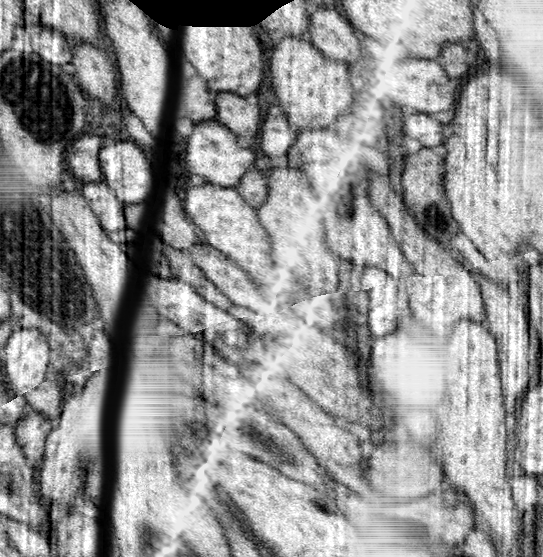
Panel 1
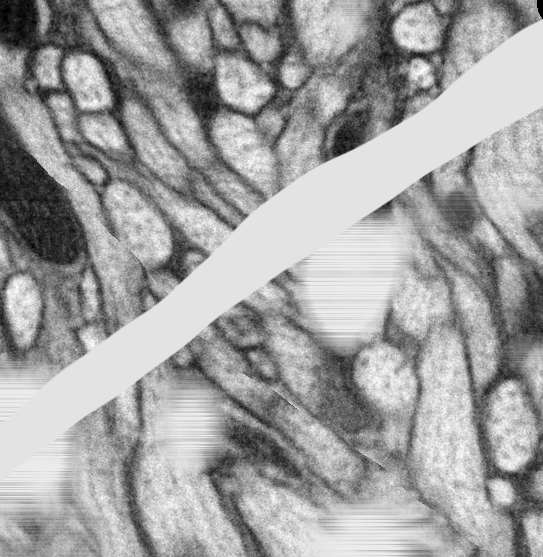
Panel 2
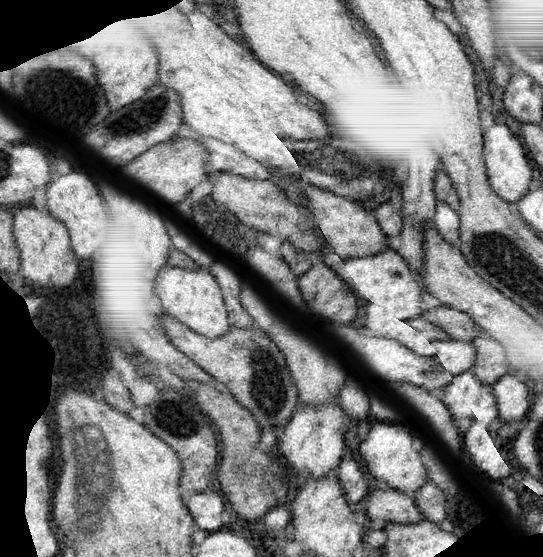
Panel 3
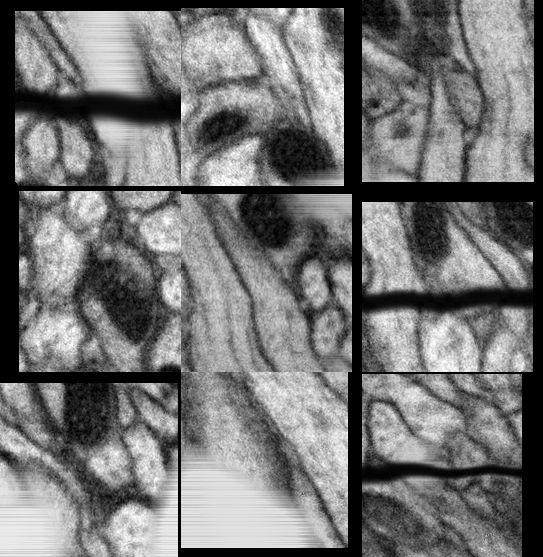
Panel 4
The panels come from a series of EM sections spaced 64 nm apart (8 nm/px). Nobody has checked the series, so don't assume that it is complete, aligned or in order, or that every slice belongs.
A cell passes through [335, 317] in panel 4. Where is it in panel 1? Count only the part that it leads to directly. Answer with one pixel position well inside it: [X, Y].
[109, 208]

